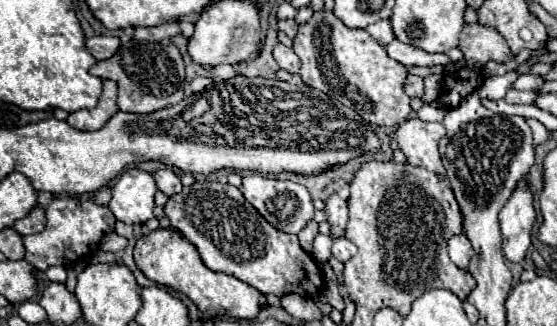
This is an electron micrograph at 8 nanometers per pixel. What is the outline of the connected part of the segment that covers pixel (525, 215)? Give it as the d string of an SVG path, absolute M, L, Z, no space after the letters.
M530 186L514 188L512 196L500 210L500 230L502 230L502 250L510 262L522 262L526 250L530 248L530 232L536 222L534 192Z

